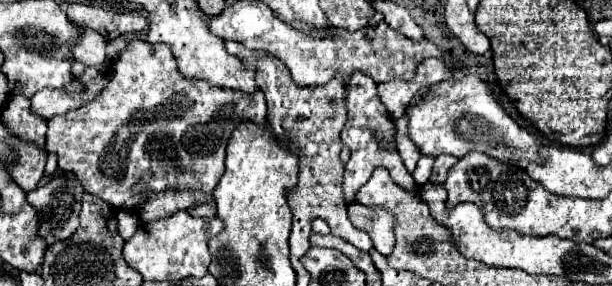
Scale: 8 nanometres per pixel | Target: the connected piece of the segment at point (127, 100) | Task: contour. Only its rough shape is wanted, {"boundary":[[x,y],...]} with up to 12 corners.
{"boundary":[[130,39],[92,103],[48,121],[46,151],[138,213],[200,189],[216,215],[226,143],[268,125],[262,91],[182,77]]}

